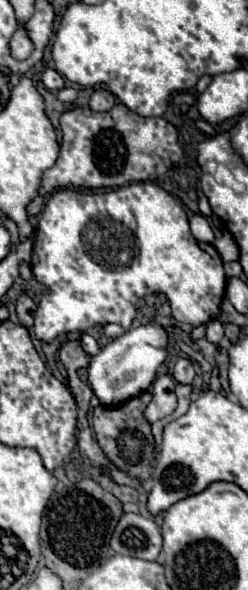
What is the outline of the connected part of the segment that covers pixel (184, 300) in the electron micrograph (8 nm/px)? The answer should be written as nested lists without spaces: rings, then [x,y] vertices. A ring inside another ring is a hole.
[[[152,181],[129,183],[106,193],[59,189],[49,195],[37,217],[31,271],[49,291],[37,305],[33,325],[35,337],[45,343],[51,343],[59,335],[79,333],[103,323],[129,327],[135,319],[137,299],[147,293],[161,293],[161,289],[171,303],[173,317],[195,327],[217,317],[225,295],[225,271],[219,253],[213,245],[193,239],[179,199]]]

